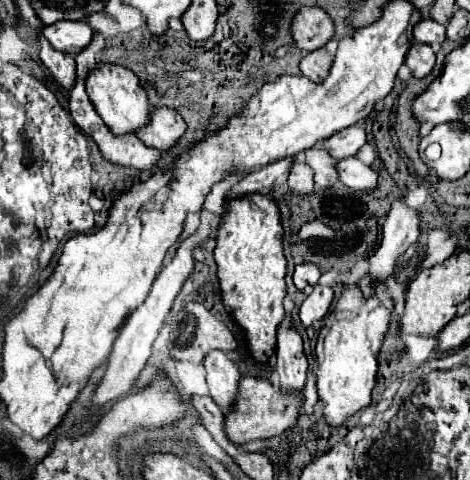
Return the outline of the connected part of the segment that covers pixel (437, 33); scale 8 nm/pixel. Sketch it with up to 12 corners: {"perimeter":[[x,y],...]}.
{"perimeter":[[429,16],[415,24],[413,38],[437,46],[445,40],[445,26]]}

